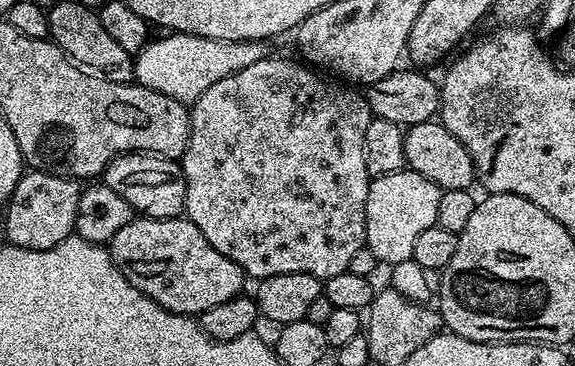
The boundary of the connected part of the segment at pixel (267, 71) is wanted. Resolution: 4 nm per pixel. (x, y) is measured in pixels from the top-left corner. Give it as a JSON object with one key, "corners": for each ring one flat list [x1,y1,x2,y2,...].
{"corners":[[273,56,256,60,256,64,240,68,240,72,224,76,224,80,216,80,216,84,212,84,212,88,208,88,204,96,192,103,190,110,190,139,180,159,182,175,186,181,185,217,189,218,192,224,196,224,200,232,204,232,204,240,208,240,208,244,212,244,216,252,224,252,224,256,236,263,250,280,292,272,311,274,323,280,340,276,350,269,355,252,360,252,360,248,366,245,366,201,371,176,368,164,364,164,364,132,368,132,372,117,370,106,357,89,337,81,325,82,321,73,315,72,301,61,298,62,289,62,286,58]]}

